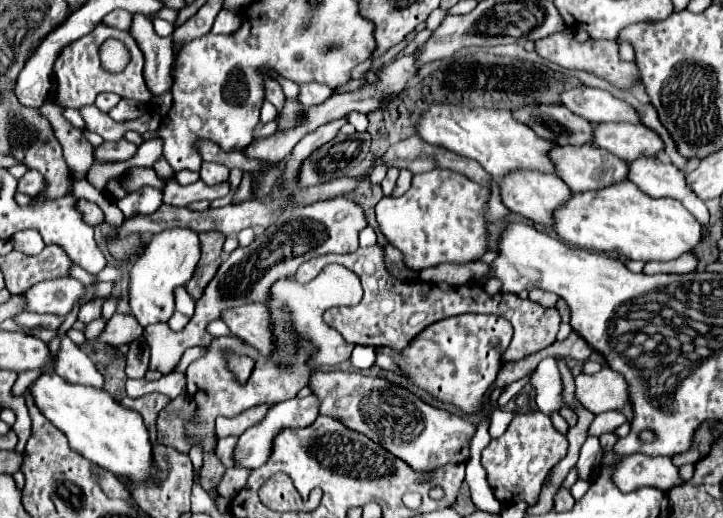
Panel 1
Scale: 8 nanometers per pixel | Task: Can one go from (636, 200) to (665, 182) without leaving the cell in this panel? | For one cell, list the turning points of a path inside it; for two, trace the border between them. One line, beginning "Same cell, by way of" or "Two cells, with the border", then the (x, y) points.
Two cells, with the border (628, 179), (639, 190), (642, 190), (649, 196), (671, 197), (679, 200), (705, 228)

